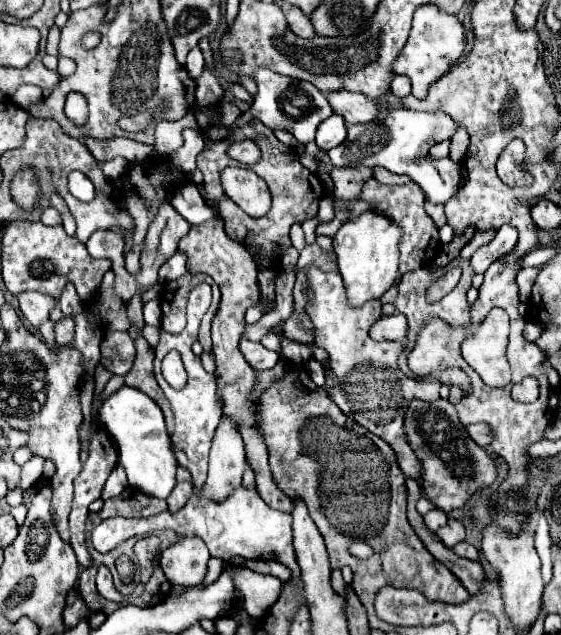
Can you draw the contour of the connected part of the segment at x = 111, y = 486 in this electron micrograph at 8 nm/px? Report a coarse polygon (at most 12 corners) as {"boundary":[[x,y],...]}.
{"boundary":[[123,465],[111,471],[101,499],[117,497],[127,487]]}

